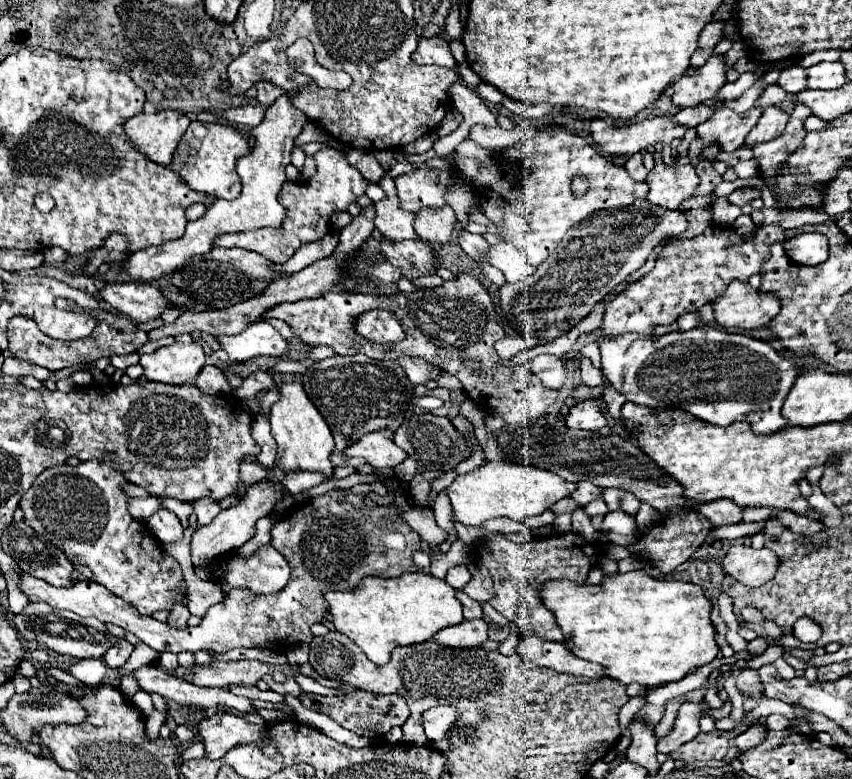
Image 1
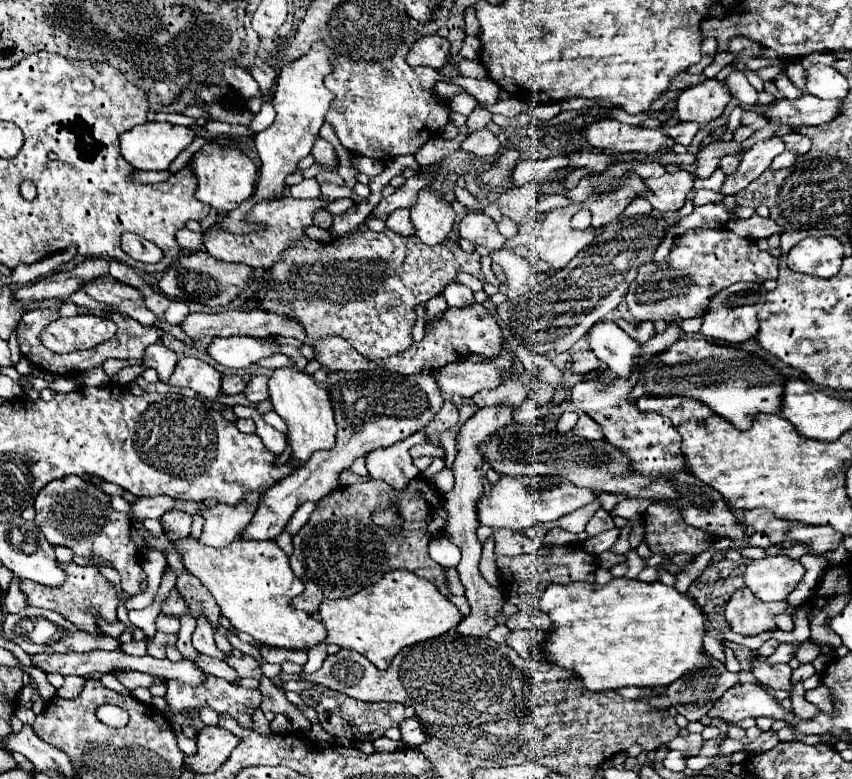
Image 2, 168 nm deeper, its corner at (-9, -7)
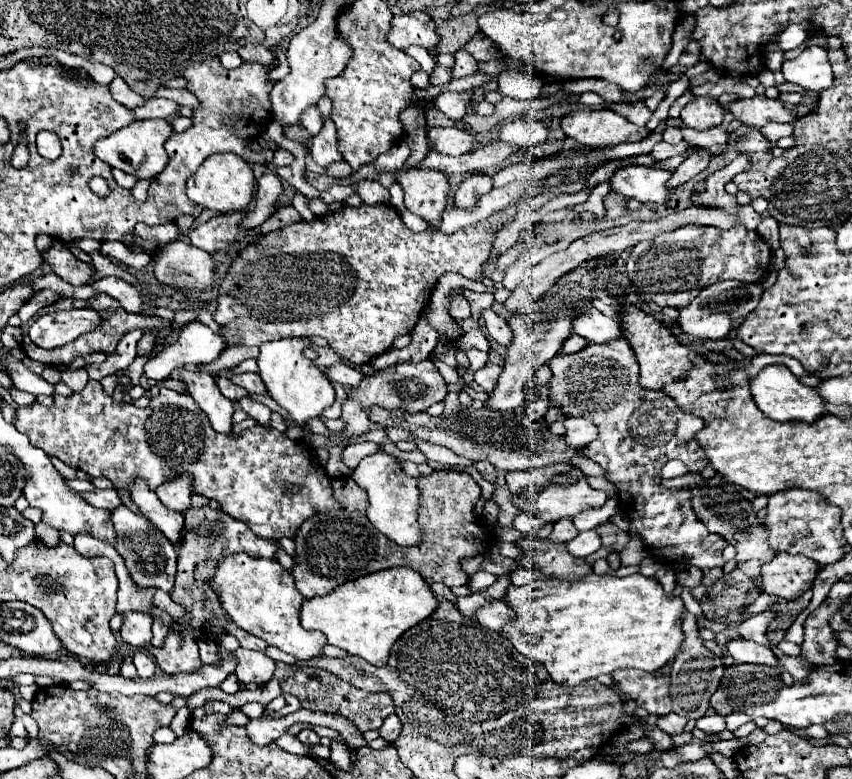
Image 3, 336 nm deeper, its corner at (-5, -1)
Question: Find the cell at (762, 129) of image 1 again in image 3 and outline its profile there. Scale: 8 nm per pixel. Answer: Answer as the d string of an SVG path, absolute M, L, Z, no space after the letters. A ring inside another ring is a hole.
M746 154L736 156L726 168L710 174L704 182L706 182L706 190L704 192L694 192L692 194L692 202L696 206L708 206L708 208L724 208L730 214L736 214L740 204L736 202L734 196L726 196L724 192L724 184L730 182L738 172L744 172L750 168L750 158Z

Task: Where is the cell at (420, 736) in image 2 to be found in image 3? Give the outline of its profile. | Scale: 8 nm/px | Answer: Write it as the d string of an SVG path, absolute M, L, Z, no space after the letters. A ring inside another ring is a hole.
M390 714L390 716L386 718L386 722L378 728L378 732L380 732L380 736L382 736L384 740L394 742L394 740L400 736L400 732L402 732L402 724L400 724L398 716L396 716L396 714Z

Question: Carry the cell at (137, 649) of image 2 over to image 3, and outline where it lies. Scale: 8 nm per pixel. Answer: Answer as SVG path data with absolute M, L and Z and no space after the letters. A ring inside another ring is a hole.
M126 612L122 614L122 628L120 628L120 636L136 648L144 648L150 638L152 638L152 620L154 616L150 612Z

